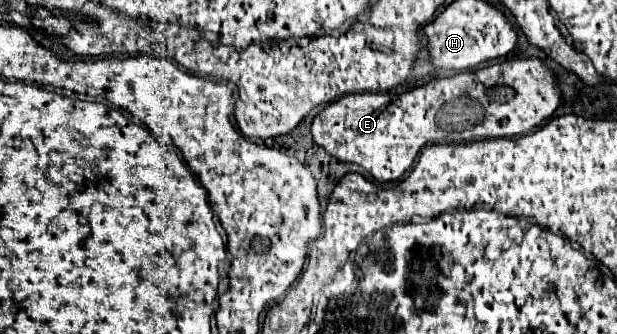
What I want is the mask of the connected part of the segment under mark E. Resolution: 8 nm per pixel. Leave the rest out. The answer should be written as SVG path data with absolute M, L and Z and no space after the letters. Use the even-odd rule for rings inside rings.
M516 59L504 61L480 71L458 73L454 77L436 79L412 91L398 95L388 107L384 107L384 97L376 95L346 95L334 103L330 103L322 113L318 113L312 121L312 135L316 145L324 147L332 157L346 163L356 163L364 167L376 181L388 183L400 179L416 159L416 153L430 143L462 143L462 141L480 141L480 139L496 139L496 137L518 137L530 133L530 129L538 127L546 121L554 109L560 105L560 85L550 69L544 67L538 59ZM450 117L444 131L436 125L436 119Z

